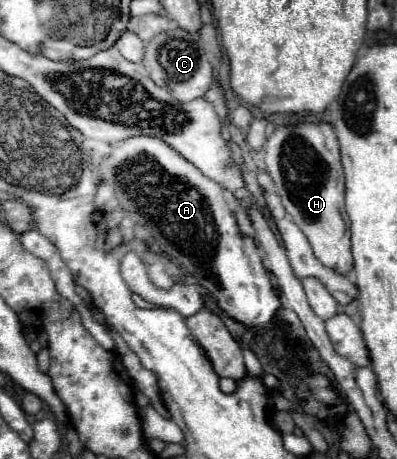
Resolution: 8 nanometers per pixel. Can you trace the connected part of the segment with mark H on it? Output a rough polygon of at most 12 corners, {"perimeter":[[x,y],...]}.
{"perimeter":[[325,122],[277,128],[265,164],[317,260],[353,268],[343,166]]}

